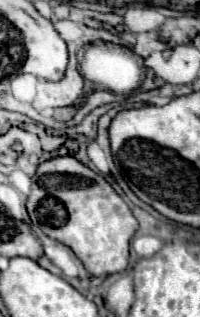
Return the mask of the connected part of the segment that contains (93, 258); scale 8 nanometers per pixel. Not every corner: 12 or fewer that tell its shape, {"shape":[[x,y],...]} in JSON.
{"shape":[[72,156],[36,170],[26,210],[94,276],[124,272],[138,220]]}

